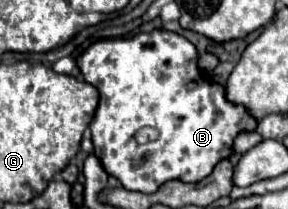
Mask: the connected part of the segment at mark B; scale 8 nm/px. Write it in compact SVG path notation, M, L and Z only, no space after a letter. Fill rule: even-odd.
M154 29L128 39L100 39L92 43L76 63L84 81L94 85L100 93L100 103L90 123L94 151L98 151L98 157L106 163L106 171L128 191L154 193L170 179L198 183L210 175L218 161L232 155L232 143L240 131L254 131L256 119L242 105L230 103L220 83L204 79L208 75L198 69L196 47L178 33ZM142 127L154 127L158 131L158 139L154 143L138 143L136 133Z

